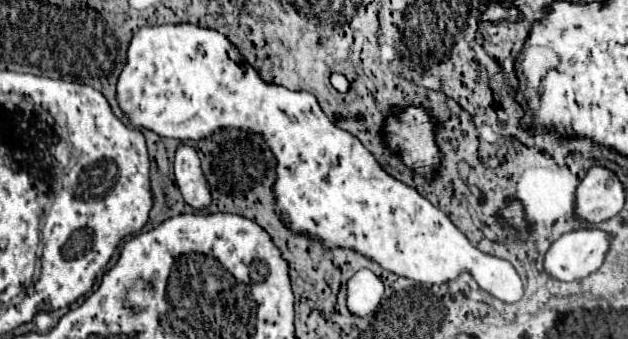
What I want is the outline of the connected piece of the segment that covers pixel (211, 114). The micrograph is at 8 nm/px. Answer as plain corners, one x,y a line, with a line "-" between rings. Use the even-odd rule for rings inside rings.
196,24
142,26
128,44
126,62
116,82
116,100
132,126
146,128
160,138
198,142
214,136
216,130
222,128
260,134
278,160
272,188
274,212
294,234
318,240
328,250
352,250
392,274
422,284
446,284
456,280
462,272
468,272
476,284
494,298
508,304
522,298
522,280
510,262
474,248
442,210
432,206
414,188
390,176
356,136
336,128
320,110
314,94
290,92
284,86
264,82
260,72
250,66
240,50
218,30

